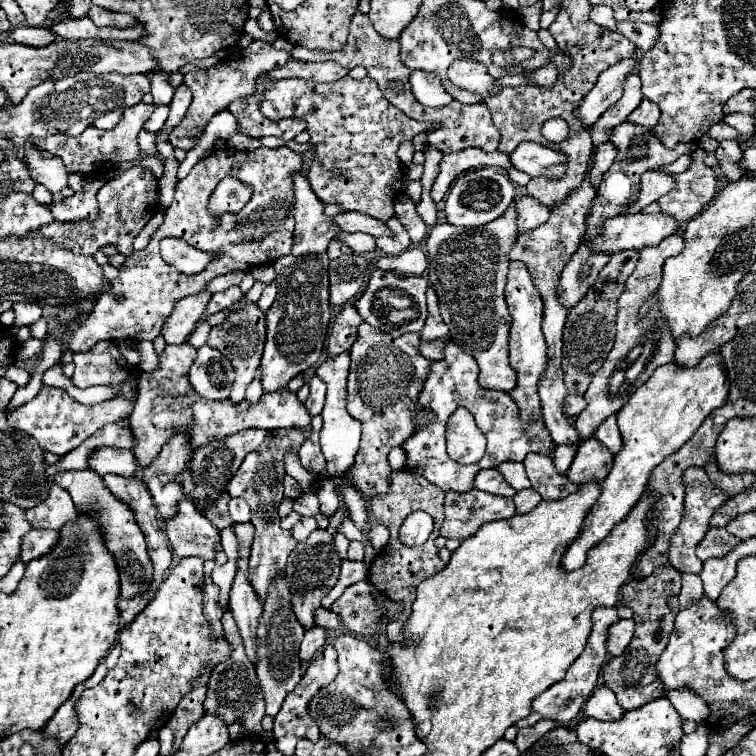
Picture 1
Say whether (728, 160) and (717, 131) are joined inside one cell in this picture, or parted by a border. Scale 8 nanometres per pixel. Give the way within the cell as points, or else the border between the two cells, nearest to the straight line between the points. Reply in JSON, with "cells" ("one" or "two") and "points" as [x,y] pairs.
{"cells":"two","points":[[718,142],[730,138],[737,141]]}

